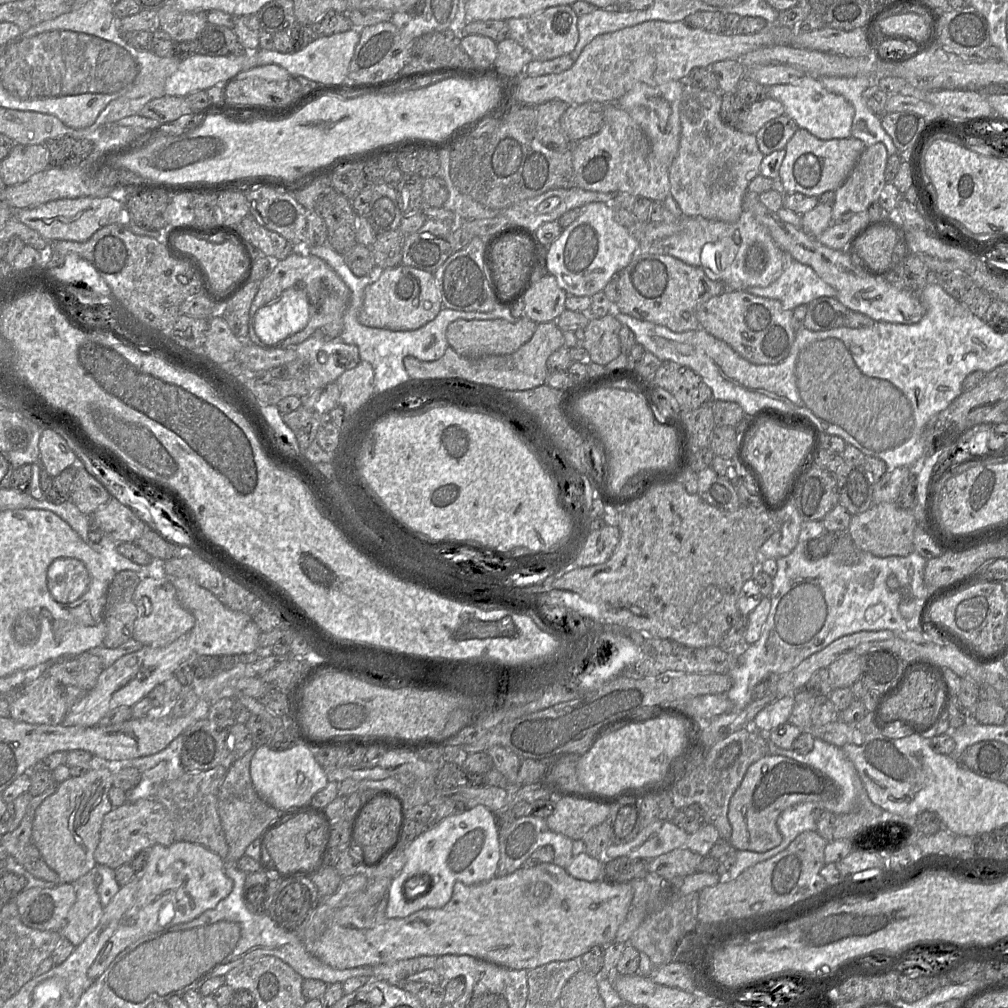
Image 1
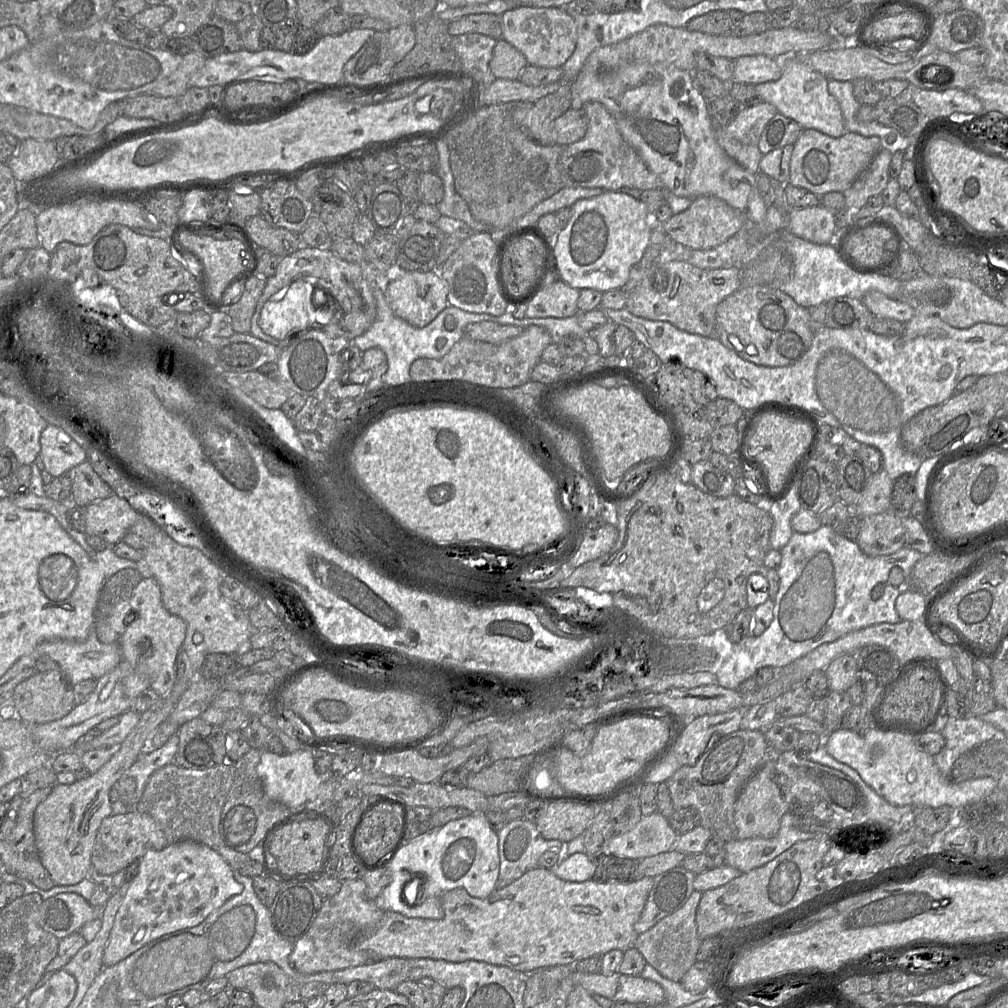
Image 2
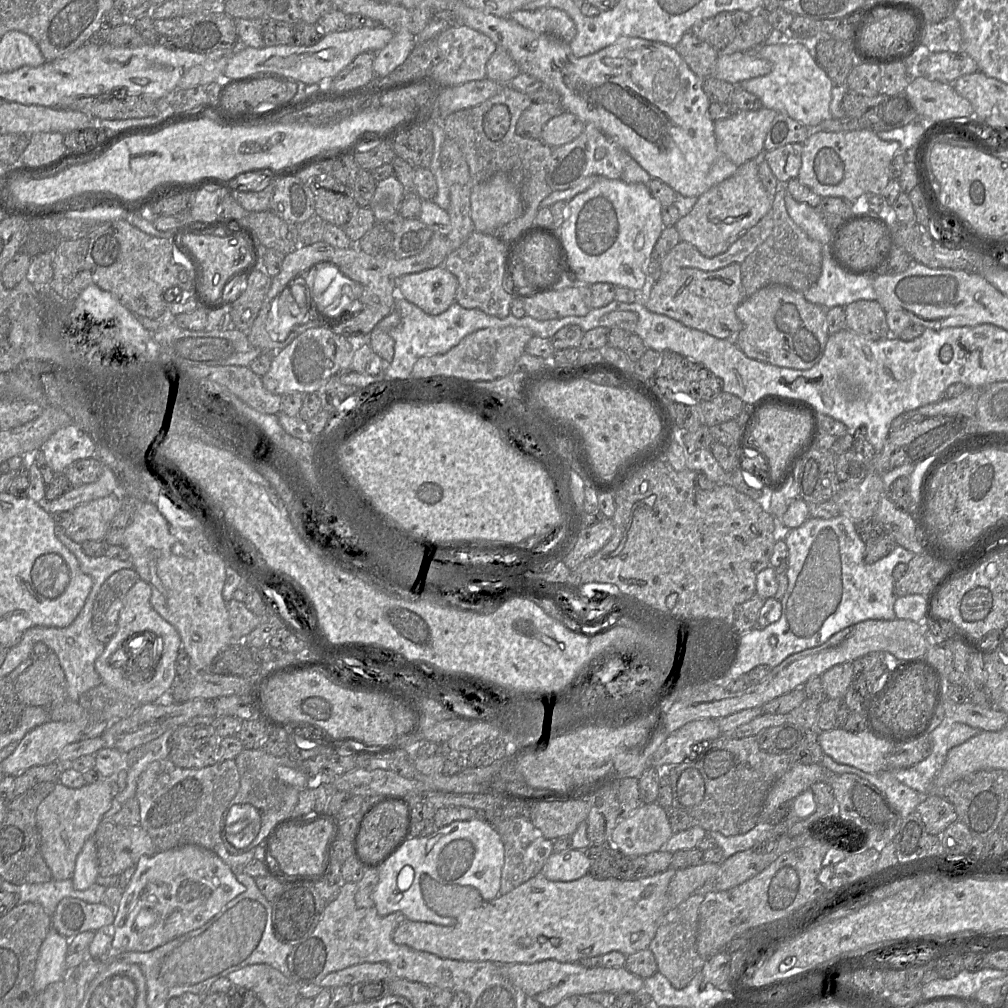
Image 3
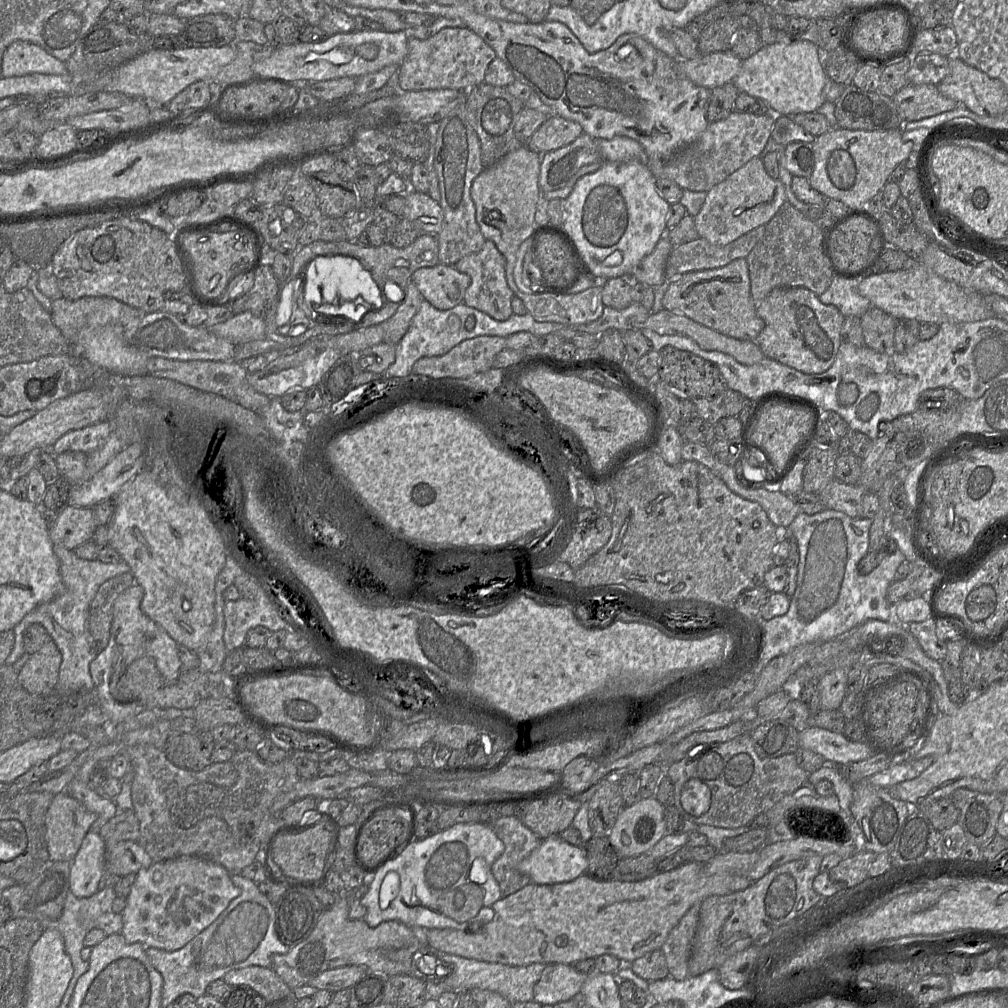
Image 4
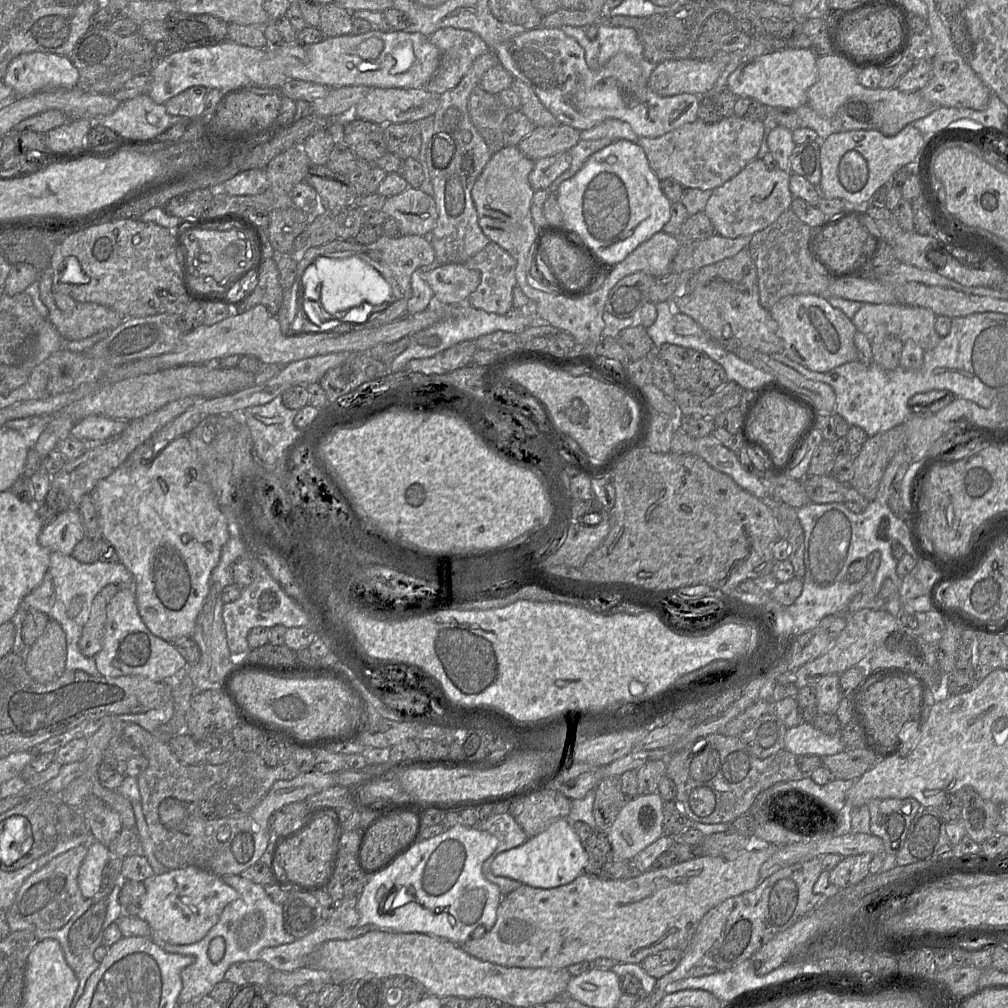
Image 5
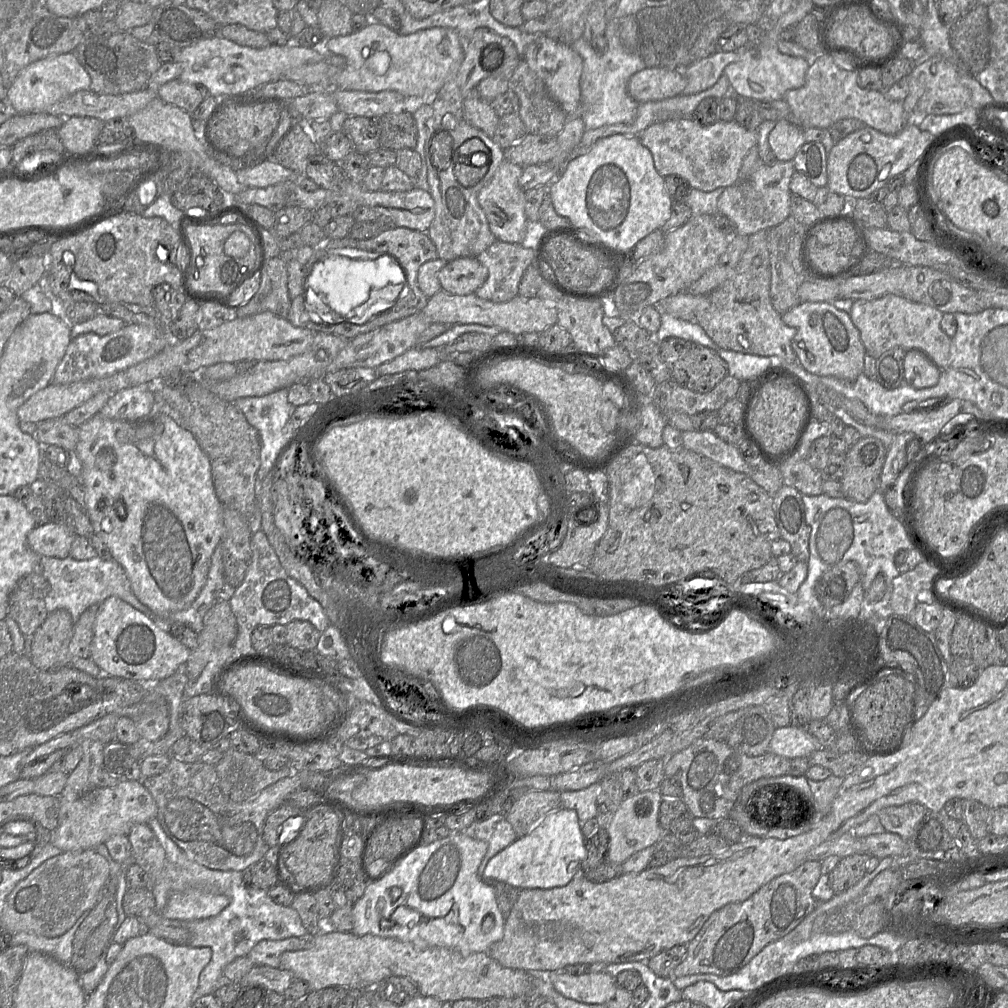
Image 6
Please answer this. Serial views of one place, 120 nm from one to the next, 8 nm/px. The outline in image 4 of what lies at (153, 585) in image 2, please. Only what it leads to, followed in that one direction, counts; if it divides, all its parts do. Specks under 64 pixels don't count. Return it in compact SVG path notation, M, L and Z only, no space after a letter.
M137 583L119 594L113 604L108 644L90 663L90 674L98 695L98 704L108 716L108 725L121 723L144 709L139 702L120 702L114 698L110 690L114 673L119 673L120 679L127 667L143 656L154 660L155 666L166 681L174 681L182 672L178 643L160 625L142 612L140 604L143 596L144 589Z

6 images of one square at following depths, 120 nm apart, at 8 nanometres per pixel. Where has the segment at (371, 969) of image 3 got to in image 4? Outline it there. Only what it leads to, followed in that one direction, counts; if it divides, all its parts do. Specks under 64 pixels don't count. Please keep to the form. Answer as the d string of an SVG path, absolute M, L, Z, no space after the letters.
M348 965L324 971L306 985L315 987L318 990L329 990L337 992L342 989L350 988L361 980L368 969L360 965Z

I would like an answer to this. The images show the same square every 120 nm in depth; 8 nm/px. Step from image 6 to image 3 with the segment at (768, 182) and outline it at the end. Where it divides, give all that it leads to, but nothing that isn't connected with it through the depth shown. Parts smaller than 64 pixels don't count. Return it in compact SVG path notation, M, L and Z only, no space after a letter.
M755 160L739 166L736 172L698 197L692 210L674 225L681 241L692 244L702 255L714 257L726 251L742 234L771 211L773 197L763 186Z

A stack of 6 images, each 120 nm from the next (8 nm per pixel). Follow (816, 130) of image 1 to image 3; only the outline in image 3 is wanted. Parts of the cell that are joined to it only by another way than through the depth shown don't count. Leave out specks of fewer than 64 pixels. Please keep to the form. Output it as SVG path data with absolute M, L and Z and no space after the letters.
M793 40L785 43L763 44L754 51L748 52L753 52L758 57L769 61L772 64L772 70L767 75L745 80L735 86L741 86L746 91L756 95L762 101L763 107L785 114L810 129L817 129L823 120L833 118L830 112L830 102L834 84L815 61L813 47L809 43Z

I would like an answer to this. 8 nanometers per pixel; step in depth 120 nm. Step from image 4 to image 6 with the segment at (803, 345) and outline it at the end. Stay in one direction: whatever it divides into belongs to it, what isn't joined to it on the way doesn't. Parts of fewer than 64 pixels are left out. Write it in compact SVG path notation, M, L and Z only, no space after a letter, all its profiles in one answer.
M801 302L781 315L783 322L796 330L792 349L799 364L809 373L855 381L863 373L865 347L860 332L850 315L837 309L832 302Z

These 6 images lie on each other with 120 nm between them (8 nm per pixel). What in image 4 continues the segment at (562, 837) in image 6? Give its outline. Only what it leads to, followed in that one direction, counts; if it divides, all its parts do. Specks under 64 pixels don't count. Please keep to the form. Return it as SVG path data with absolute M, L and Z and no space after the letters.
M551 835L541 840L539 845L517 864L517 870L527 875L535 884L569 882L585 874L586 868L587 859L583 849L569 844L559 835Z

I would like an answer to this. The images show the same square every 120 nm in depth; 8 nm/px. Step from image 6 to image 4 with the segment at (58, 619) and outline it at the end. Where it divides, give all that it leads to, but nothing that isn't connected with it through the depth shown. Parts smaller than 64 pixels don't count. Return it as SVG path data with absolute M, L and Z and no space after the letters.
M50 639L25 663L18 673L22 687L33 695L46 696L54 692L59 678L62 655Z

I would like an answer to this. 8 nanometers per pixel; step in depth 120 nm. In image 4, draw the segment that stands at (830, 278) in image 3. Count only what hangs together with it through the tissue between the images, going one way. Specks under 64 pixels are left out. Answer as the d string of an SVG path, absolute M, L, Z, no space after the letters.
M841 277L833 278L819 300L835 306L844 317L861 317L871 307L871 302L857 292L857 281Z

